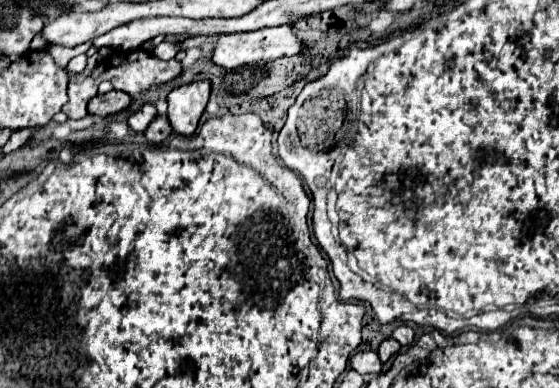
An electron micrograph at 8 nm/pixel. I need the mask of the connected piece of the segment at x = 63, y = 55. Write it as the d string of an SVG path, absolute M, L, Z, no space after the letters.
M85 42L84 44L80 44L80 46L76 46L76 48L60 48L60 46L48 46L48 54L54 58L54 62L58 64L58 66L68 66L68 62L74 58L74 56L78 56L78 54L84 54L88 48L92 46L92 42Z

